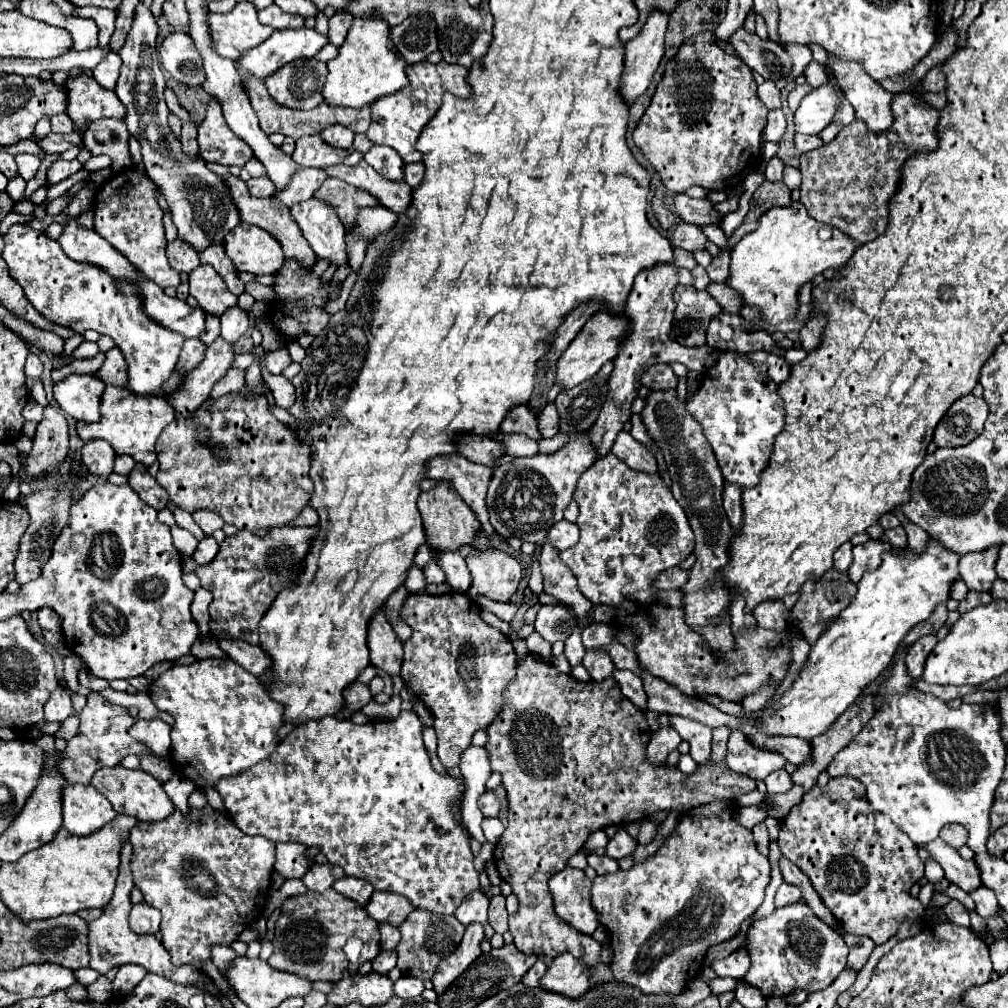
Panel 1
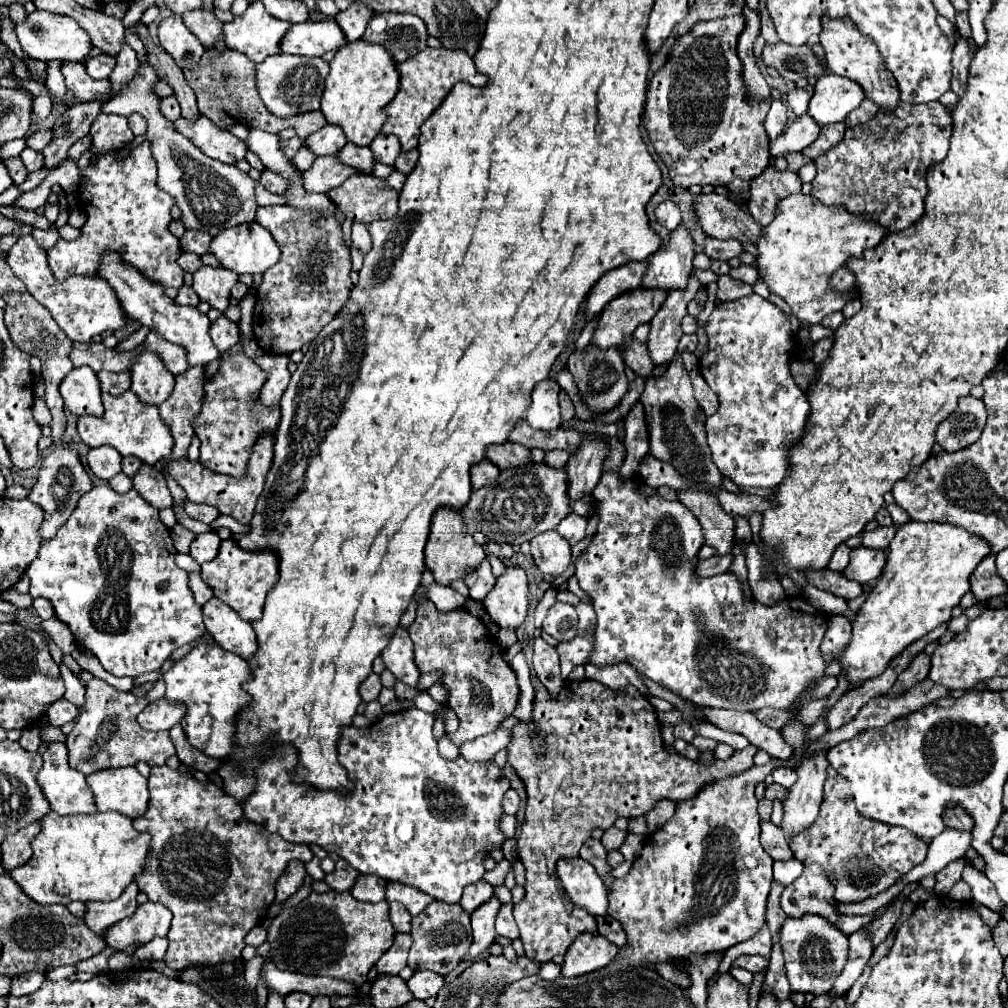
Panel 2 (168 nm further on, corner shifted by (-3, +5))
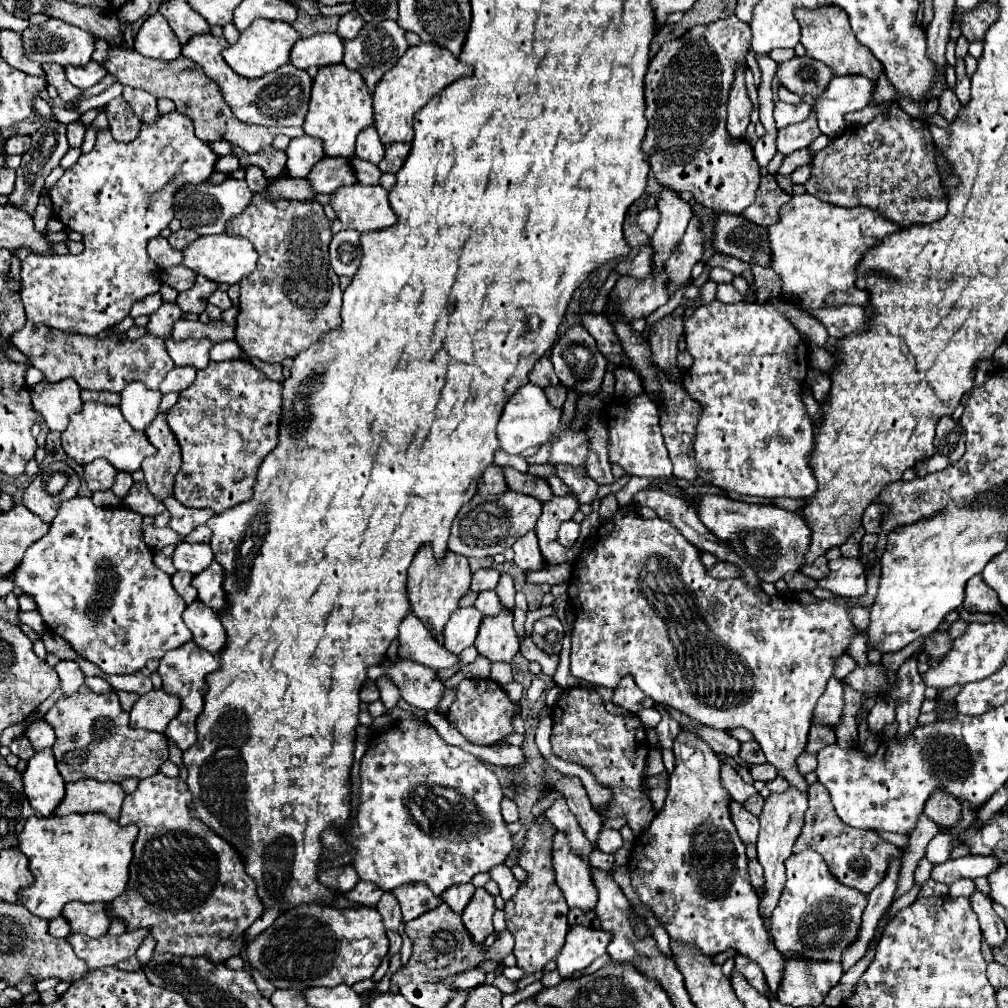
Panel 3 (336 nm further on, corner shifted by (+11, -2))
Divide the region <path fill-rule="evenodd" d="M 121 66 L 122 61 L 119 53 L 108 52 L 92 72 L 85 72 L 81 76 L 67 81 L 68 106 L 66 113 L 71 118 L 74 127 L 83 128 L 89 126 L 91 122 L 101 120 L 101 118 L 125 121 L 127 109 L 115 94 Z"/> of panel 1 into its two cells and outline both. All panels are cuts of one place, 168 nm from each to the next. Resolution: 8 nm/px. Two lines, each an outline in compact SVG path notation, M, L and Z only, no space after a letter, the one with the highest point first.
M108 52L91 72L95 81L107 90L115 91L122 66L119 53Z
M91 72L67 81L67 115L74 127L83 128L101 118L125 121L127 109L115 91L98 84Z

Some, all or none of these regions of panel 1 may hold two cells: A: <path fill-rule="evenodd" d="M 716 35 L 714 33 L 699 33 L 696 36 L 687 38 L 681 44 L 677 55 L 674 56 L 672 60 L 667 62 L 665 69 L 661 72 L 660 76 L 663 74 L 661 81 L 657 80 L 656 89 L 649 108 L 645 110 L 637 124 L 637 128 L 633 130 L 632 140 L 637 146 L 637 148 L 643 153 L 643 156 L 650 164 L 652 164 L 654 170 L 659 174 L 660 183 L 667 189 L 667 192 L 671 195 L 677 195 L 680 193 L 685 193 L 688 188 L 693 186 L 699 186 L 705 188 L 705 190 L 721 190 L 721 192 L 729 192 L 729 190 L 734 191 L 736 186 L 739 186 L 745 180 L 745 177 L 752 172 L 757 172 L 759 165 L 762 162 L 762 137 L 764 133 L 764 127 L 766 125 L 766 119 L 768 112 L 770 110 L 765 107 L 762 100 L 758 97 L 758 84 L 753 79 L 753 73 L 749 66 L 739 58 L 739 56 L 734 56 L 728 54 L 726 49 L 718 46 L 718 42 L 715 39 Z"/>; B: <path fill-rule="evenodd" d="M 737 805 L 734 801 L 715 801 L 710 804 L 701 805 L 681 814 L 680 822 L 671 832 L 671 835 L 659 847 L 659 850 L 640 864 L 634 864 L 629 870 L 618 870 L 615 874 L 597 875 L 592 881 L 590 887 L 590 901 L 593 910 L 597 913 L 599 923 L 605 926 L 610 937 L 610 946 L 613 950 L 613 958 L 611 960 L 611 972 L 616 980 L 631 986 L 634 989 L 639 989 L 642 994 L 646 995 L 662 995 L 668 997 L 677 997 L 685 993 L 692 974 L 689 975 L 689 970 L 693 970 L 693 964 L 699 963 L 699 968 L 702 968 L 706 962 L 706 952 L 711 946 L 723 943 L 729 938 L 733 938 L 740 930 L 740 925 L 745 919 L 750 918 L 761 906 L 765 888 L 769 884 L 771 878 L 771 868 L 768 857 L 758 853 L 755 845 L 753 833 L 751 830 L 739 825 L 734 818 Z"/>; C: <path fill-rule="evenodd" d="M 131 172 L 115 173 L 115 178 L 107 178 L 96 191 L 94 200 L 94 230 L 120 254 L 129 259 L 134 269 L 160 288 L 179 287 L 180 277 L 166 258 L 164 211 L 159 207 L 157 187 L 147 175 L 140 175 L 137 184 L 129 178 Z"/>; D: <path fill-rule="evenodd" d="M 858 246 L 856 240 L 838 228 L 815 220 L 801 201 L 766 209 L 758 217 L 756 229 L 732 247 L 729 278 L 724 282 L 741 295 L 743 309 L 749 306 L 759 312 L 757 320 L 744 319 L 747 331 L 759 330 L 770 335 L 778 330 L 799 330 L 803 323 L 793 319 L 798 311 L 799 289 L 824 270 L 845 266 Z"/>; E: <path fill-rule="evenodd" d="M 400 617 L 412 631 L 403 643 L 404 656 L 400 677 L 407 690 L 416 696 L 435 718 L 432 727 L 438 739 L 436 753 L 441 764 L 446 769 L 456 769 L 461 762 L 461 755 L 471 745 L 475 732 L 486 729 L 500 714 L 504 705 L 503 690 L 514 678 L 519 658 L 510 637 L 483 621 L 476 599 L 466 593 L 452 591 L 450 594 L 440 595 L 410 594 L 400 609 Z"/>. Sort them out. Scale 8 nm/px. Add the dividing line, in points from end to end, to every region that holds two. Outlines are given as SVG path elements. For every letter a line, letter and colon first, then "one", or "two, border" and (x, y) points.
A: one
B: one
C: one
D: one
E: one

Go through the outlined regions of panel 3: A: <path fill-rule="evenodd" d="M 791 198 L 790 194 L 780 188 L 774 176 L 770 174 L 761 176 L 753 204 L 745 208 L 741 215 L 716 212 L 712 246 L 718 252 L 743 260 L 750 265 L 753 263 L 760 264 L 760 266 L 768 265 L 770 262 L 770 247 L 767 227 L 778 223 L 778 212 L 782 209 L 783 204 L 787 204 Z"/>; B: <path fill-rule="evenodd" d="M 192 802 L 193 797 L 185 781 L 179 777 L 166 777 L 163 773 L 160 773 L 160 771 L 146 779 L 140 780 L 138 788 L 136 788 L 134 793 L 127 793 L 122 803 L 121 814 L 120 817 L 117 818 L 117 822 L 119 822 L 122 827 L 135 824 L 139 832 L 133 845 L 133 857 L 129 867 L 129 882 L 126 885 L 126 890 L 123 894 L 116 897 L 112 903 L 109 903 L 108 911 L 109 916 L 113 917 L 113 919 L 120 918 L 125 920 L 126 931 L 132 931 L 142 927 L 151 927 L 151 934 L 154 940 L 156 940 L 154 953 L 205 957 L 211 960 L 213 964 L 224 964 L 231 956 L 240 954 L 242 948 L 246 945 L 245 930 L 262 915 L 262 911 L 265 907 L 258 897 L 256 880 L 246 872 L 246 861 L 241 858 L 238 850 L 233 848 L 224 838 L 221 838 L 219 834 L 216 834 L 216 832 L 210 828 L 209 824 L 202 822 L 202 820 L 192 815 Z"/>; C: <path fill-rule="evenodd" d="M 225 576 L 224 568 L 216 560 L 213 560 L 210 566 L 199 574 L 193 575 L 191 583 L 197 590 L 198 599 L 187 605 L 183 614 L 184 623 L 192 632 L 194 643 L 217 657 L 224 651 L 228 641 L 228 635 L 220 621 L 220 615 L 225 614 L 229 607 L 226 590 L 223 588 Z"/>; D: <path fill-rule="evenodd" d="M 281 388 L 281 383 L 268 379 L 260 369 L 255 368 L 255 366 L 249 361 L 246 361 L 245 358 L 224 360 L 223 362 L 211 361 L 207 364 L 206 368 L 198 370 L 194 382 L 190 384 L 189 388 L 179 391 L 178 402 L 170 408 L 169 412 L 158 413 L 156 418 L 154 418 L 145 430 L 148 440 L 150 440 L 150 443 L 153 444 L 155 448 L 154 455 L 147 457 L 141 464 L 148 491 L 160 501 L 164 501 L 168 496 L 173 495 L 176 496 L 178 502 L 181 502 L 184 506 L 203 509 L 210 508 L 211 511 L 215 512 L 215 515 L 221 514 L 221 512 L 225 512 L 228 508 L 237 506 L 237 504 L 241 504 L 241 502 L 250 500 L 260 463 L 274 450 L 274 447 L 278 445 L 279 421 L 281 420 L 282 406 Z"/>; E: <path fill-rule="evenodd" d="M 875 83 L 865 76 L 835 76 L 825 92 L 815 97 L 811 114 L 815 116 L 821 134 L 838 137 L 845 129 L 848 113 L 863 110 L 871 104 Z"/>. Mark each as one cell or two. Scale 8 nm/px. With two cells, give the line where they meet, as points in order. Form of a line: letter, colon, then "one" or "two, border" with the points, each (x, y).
A: two, border (741, 215), (758, 225), (766, 227)
B: one
C: two, border (198, 599), (211, 607), (219, 615)
D: two, border (167, 413), (167, 426), (175, 437), (180, 449), (180, 467), (174, 476), (173, 494)
E: one

